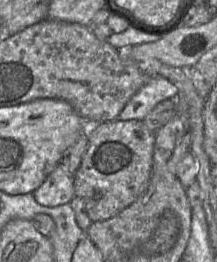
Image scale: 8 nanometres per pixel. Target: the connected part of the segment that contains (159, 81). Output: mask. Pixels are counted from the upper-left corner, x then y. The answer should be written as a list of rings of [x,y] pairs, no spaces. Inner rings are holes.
[[[152,75],[149,82],[131,97],[116,120],[143,121],[158,103],[178,94],[178,88],[168,79]]]

